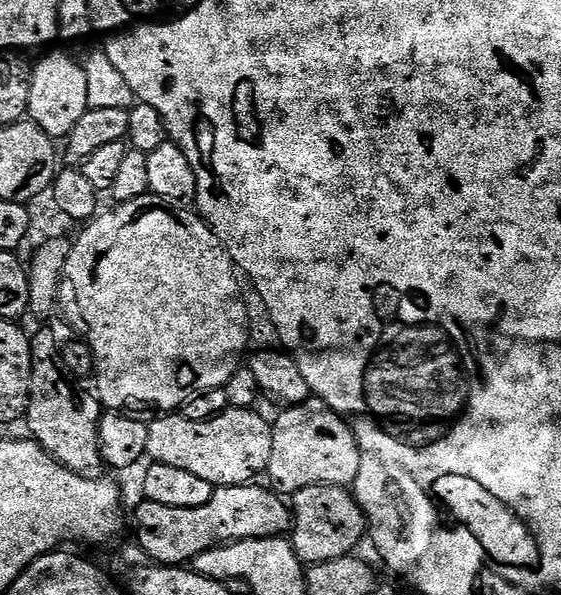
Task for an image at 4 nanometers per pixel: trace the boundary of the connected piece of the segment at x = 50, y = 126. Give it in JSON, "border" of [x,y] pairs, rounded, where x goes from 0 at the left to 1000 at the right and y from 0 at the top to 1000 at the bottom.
{"border":[[[80,87],[70,104],[62,104],[53,139],[53,173],[50,197],[82,220],[94,234],[119,232],[121,222],[153,193],[159,183],[153,166],[153,119],[141,101],[119,96],[114,89]]]}

